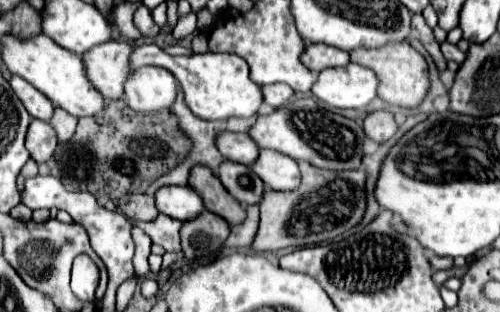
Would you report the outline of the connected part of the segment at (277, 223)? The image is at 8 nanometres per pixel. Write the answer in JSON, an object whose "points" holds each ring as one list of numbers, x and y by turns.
{"points":[[298,163,302,171,302,183,300,189,294,193,278,193,268,189,264,193,264,199,260,201,260,227,258,235,252,243,252,249,262,251,276,251,284,247,306,247,306,245,320,245,326,241,332,241,336,235,342,235,350,231,354,225,358,225,366,213,366,171,320,171,318,167,312,167,308,163]]}

